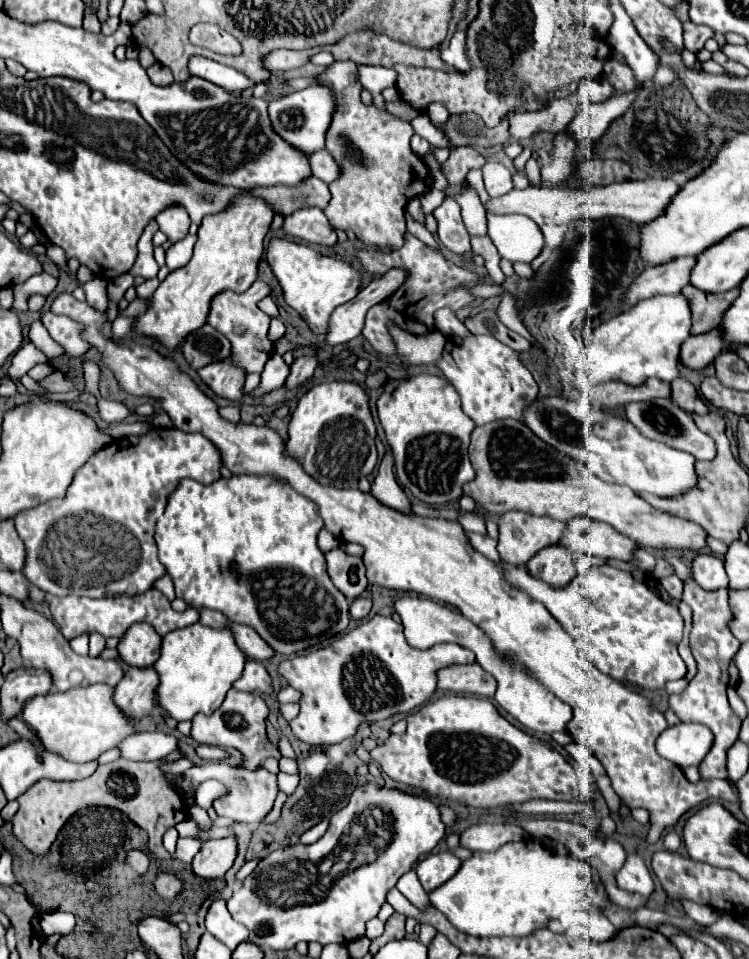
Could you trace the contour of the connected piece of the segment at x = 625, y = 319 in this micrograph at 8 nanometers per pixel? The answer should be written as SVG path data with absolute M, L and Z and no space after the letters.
M657 294L639 300L627 312L611 318L595 330L591 346L585 348L583 366L573 374L571 382L577 392L607 380L623 380L627 384L643 384L643 380L657 376L673 382L679 376L677 358L681 342L691 334L691 308L689 300L679 294Z

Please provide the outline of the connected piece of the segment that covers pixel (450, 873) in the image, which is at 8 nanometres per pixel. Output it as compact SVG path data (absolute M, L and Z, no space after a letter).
M443 852L443 854L425 856L417 864L415 872L417 872L417 878L423 884L423 888L427 892L431 892L431 890L439 888L441 884L445 884L449 878L453 878L459 868L461 868L461 860L451 852Z

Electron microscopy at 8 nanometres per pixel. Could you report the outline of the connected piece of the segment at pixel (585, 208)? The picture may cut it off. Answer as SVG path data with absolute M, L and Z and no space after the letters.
M629 180L615 182L597 188L547 188L547 186L529 186L525 190L511 190L501 198L489 198L483 208L491 214L523 214L529 216L543 232L547 248L559 248L567 230L567 224L575 218L593 218L603 216L623 216L639 224L647 224L665 214L667 204L679 192L679 184L673 180Z

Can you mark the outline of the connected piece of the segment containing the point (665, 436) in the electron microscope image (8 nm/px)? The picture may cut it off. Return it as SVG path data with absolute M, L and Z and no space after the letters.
M655 398L651 402L629 402L625 404L625 416L627 420L647 438L669 444L671 448L683 450L693 454L697 460L713 460L715 458L715 442L711 436L701 432L695 422L669 398Z

